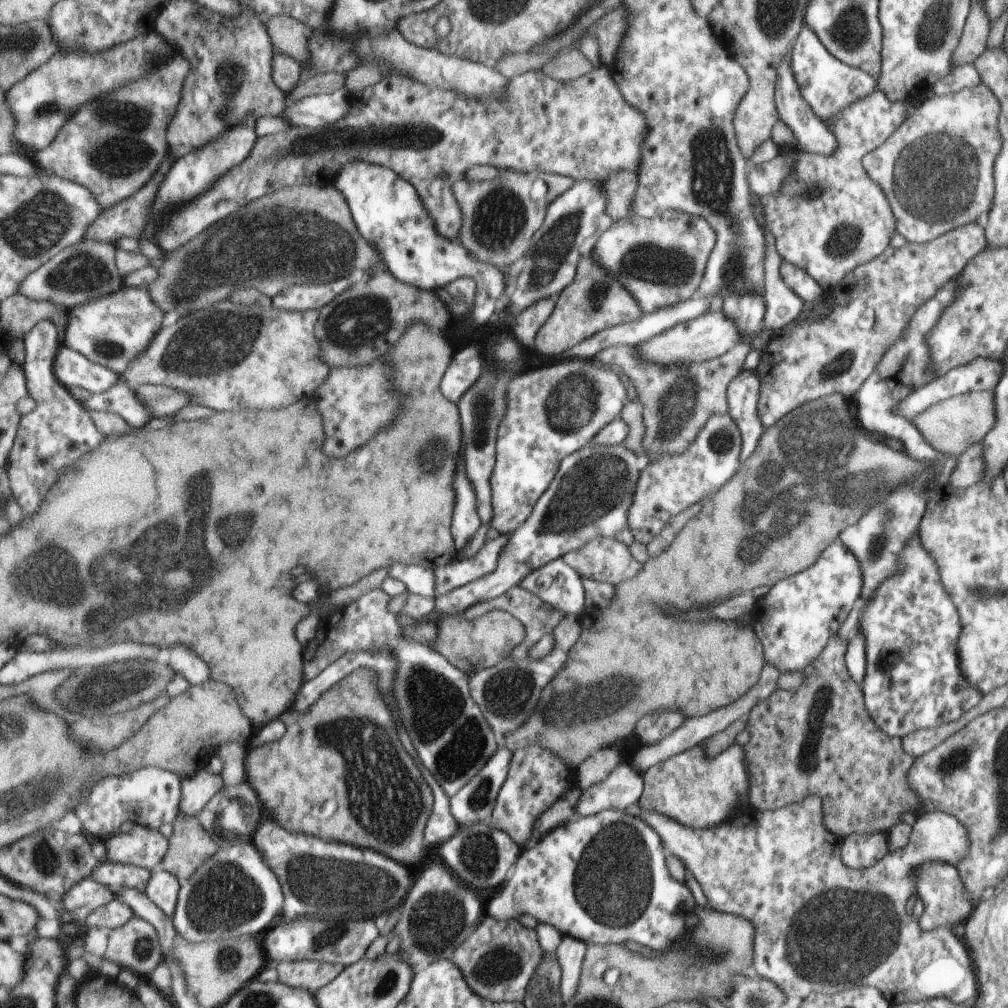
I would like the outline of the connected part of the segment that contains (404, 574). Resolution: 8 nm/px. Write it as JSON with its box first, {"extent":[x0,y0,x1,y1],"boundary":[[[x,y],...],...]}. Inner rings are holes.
{"extent":[388,562,436,598],"boundary":[[[398,562],[390,567],[388,577],[404,582],[409,593],[428,598],[436,594],[436,576],[430,568]]]}

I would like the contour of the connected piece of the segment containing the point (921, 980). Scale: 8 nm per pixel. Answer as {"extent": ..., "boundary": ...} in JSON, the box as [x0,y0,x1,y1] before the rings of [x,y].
{"extent":[628,794,978,1006],"boundary":[[[816,794],[806,796],[804,799],[800,799],[798,803],[782,805],[773,811],[764,812],[749,807],[746,812],[733,816],[717,826],[708,828],[688,828],[688,826],[682,826],[680,822],[677,823],[672,818],[668,818],[668,816],[662,816],[662,814],[654,812],[654,810],[640,808],[639,802],[636,802],[634,807],[628,810],[628,812],[631,812],[636,818],[640,818],[640,820],[645,820],[646,824],[649,824],[650,828],[653,828],[654,832],[657,832],[658,836],[661,837],[662,844],[666,848],[667,853],[672,853],[684,862],[686,868],[689,869],[702,888],[708,905],[712,909],[721,913],[741,916],[744,920],[749,920],[750,924],[754,925],[754,928],[757,928],[753,939],[754,950],[750,967],[757,976],[778,984],[778,988],[782,988],[782,992],[786,993],[786,996],[790,1000],[806,1000],[812,992],[837,993],[844,992],[846,989],[858,988],[858,985],[871,985],[879,989],[891,1005],[924,1002],[924,1000],[932,1000],[932,998],[948,998],[954,1004],[964,1004],[964,1006],[976,1004],[978,999],[977,972],[974,972],[974,968],[972,968],[972,960],[970,960],[968,948],[966,946],[962,948],[962,940],[958,936],[954,936],[954,932],[950,928],[946,928],[946,926],[934,928],[934,930],[926,932],[926,930],[920,928],[917,917],[908,915],[908,912],[906,912],[908,900],[913,895],[917,895],[918,892],[916,880],[914,880],[914,872],[918,870],[920,864],[926,864],[926,862],[944,862],[944,864],[957,867],[960,864],[960,860],[964,860],[968,856],[968,852],[970,852],[969,832],[956,816],[938,810],[917,816],[912,836],[904,847],[898,848],[894,852],[889,852],[880,863],[874,864],[870,868],[854,870],[854,868],[846,865],[841,858],[842,839],[825,827],[825,809],[822,808],[820,796],[816,796]]]}

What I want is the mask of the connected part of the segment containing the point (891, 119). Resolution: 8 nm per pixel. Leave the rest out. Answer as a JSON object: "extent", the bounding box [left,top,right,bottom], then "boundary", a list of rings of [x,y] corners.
{"extent":[758,89,924,294],"boundary":[[[881,89],[874,90],[870,96],[850,104],[838,112],[826,128],[834,134],[838,140],[838,148],[834,154],[810,154],[806,150],[801,150],[798,140],[794,138],[790,144],[779,148],[778,152],[782,156],[790,156],[794,160],[794,170],[788,174],[784,180],[782,188],[778,194],[766,194],[760,196],[758,202],[764,210],[764,228],[772,234],[776,252],[780,254],[782,260],[790,264],[798,265],[798,268],[806,269],[814,280],[824,289],[825,294],[845,283],[845,277],[851,271],[864,266],[877,259],[885,252],[892,240],[892,236],[897,232],[897,219],[893,215],[892,206],[888,197],[883,192],[880,185],[876,184],[862,166],[862,159],[869,152],[881,146],[890,135],[905,122],[906,114],[911,114],[914,106],[920,105],[924,97],[891,101]]]}

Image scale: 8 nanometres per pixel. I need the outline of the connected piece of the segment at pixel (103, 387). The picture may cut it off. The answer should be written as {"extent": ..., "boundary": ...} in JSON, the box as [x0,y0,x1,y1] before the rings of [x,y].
{"extent":[56,344,120,395],"boundary":[[[63,344],[56,356],[57,377],[69,389],[76,386],[90,390],[95,395],[114,388],[120,375],[111,368],[92,362],[84,354]]]}

